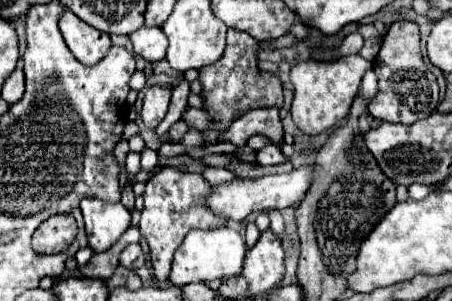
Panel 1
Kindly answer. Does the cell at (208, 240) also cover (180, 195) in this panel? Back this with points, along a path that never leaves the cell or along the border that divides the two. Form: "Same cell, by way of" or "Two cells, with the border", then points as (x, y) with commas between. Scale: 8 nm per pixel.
Two cells, with the border (169, 283), (169, 275), (175, 253), (189, 231), (193, 229), (218, 229), (229, 224)

